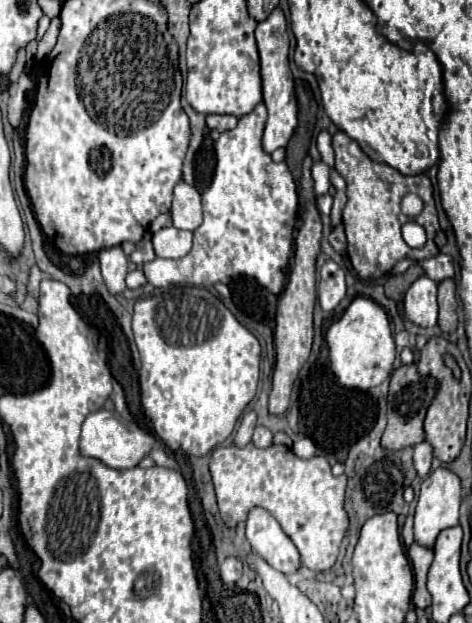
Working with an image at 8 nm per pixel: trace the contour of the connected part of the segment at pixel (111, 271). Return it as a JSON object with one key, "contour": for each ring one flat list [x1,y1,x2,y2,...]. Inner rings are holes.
{"contour":[[110,247,102,249,100,255,100,265,102,265,102,277,110,289,110,293,118,295,126,289,126,273,128,273,128,257,122,251,122,247]]}

